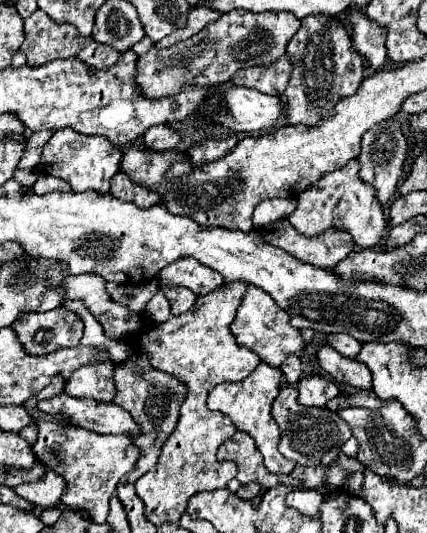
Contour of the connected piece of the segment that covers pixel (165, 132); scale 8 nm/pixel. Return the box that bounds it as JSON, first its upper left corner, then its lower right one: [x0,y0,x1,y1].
[143,125,181,151]

